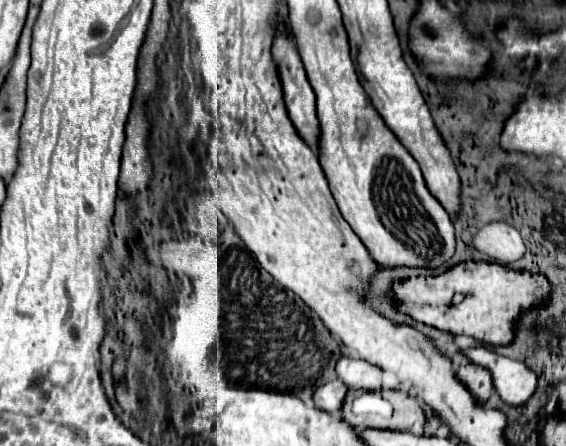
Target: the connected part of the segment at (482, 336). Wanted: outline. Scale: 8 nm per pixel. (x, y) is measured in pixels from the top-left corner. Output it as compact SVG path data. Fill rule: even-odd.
M474 260L456 264L434 278L410 278L394 286L396 300L400 300L402 310L414 320L452 334L472 336L490 346L504 346L512 342L512 334L516 334L516 330L512 330L512 326L516 326L516 318L532 306L544 306L550 292L548 278L540 274ZM458 294L462 294L464 300L454 304L454 296Z

